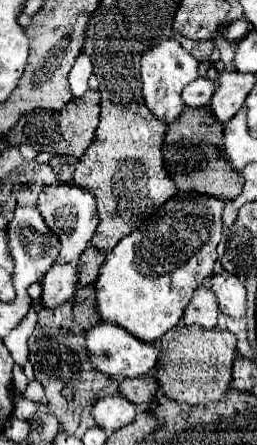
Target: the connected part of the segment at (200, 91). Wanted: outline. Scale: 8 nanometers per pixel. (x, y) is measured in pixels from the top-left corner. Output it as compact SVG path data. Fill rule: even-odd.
M198 77L194 79L188 87L184 87L182 91L182 99L184 99L184 105L190 107L190 109L200 109L200 107L206 107L212 99L212 91L216 89L216 85L212 81L208 81L206 77Z

